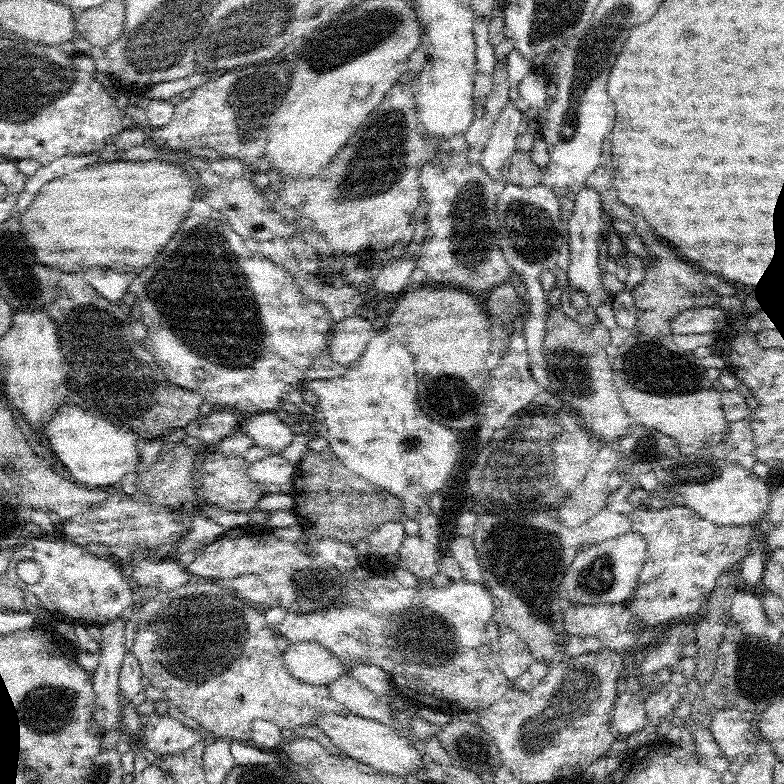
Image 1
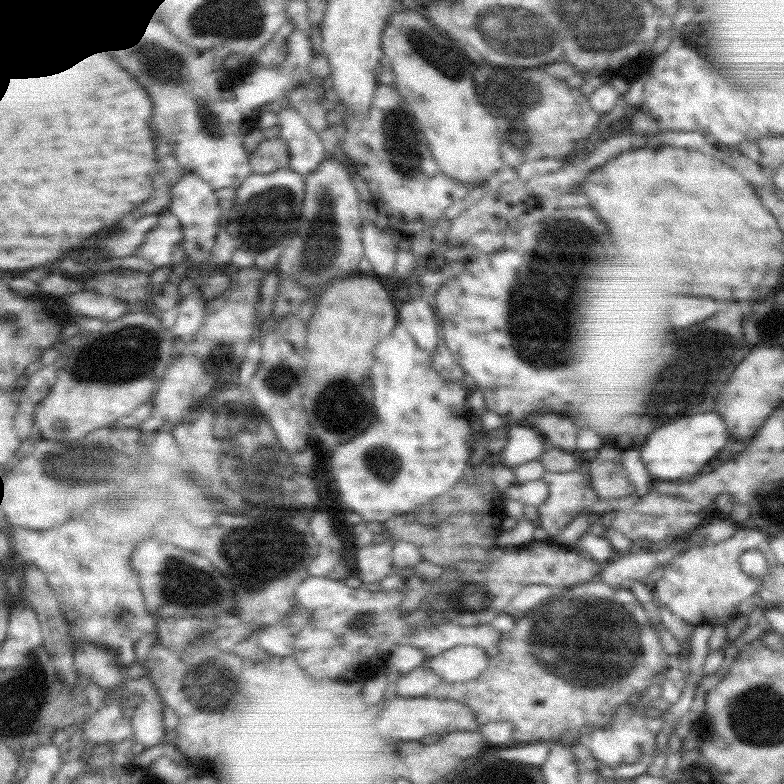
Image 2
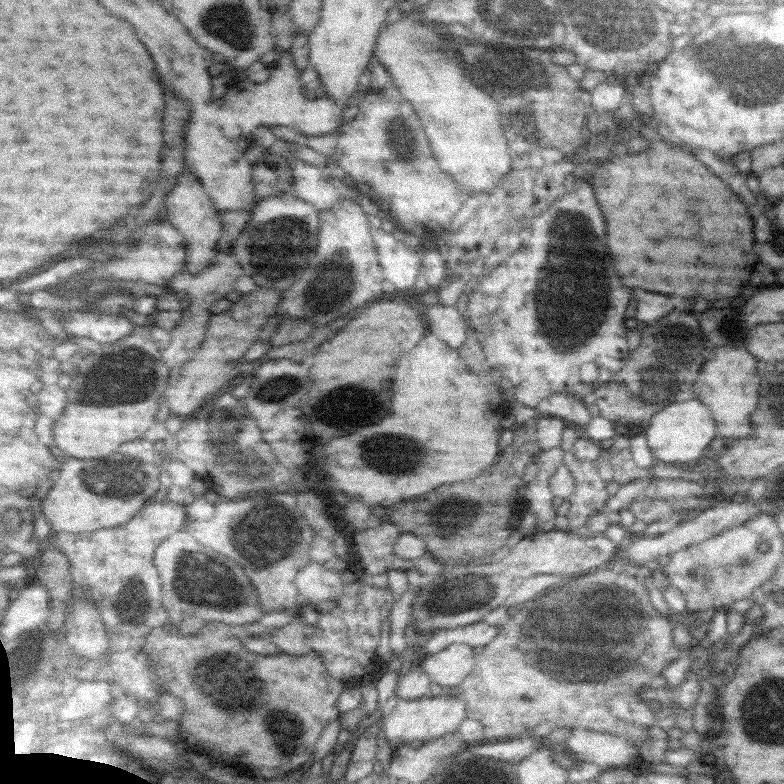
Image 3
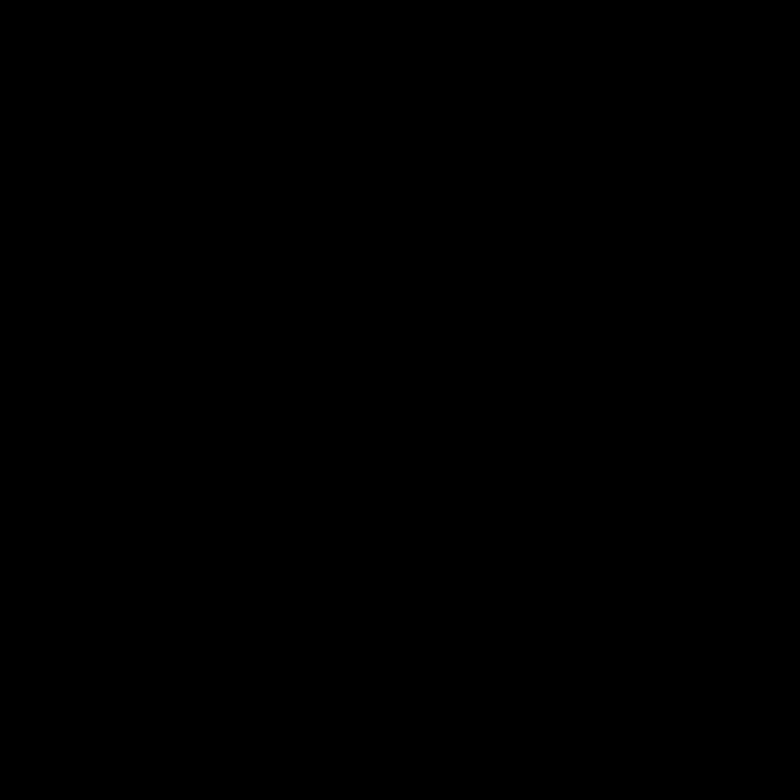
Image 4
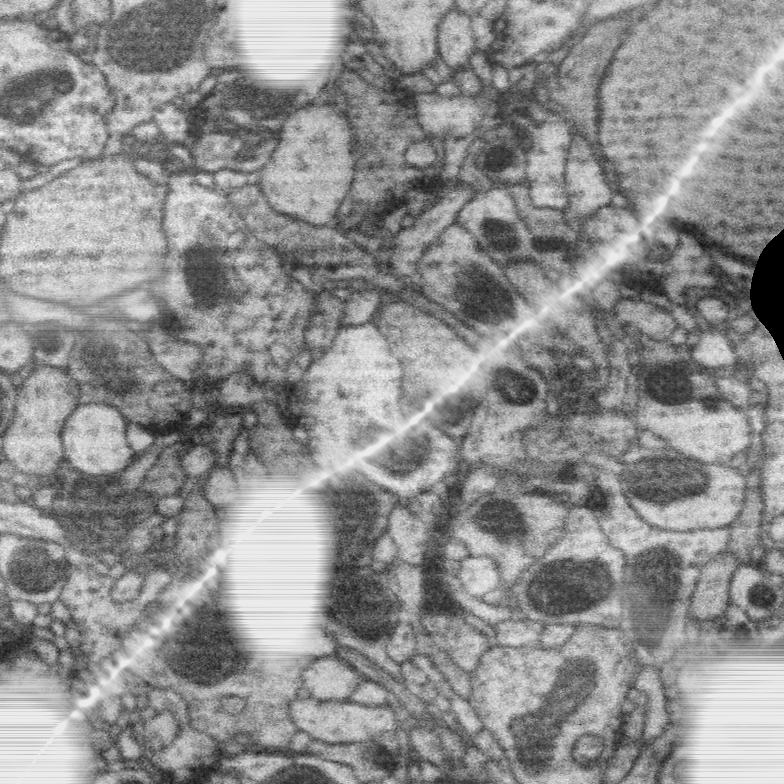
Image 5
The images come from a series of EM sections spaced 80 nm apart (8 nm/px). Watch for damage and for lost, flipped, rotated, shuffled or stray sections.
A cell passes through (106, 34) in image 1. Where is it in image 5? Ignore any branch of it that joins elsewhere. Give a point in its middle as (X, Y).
(91, 9)

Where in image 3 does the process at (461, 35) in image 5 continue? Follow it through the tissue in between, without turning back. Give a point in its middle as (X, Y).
(306, 7)

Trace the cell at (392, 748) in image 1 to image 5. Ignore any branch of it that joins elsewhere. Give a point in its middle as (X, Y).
(333, 723)

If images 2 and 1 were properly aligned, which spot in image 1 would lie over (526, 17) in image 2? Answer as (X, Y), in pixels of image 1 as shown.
(240, 16)

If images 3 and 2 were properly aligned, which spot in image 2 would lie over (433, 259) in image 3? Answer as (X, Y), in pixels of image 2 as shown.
(407, 246)

